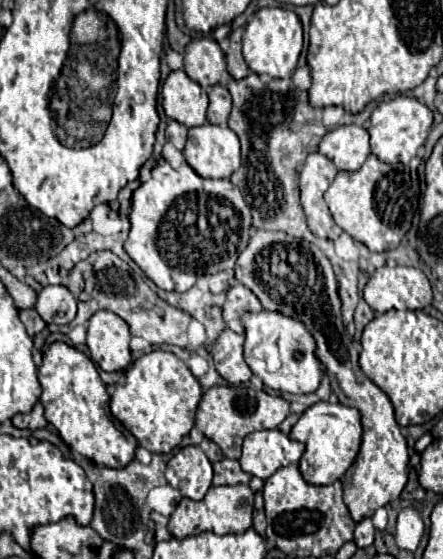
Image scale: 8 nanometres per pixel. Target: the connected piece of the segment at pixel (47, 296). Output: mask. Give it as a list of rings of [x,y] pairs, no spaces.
[[[45,286],[39,296],[35,310],[47,324],[69,324],[77,312],[77,300],[65,286]]]

